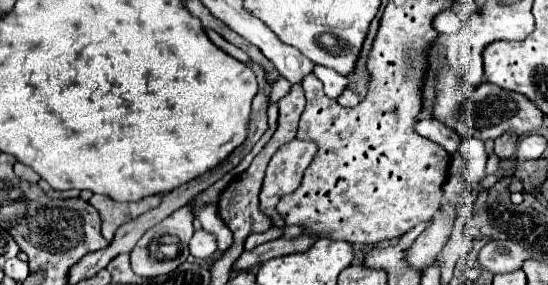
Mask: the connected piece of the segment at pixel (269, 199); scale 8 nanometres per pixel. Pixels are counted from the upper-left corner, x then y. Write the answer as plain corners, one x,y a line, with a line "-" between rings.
292,140
288,144
284,144
270,160
266,176
264,176
264,184
262,184
262,192
260,192
260,208
264,214
268,214
274,222
274,226
284,226
284,222
280,220
278,212
276,212
276,204
280,200
280,196
290,194
298,188
302,174
306,170
306,166
312,162
316,154
316,146
314,142
306,142
306,140

